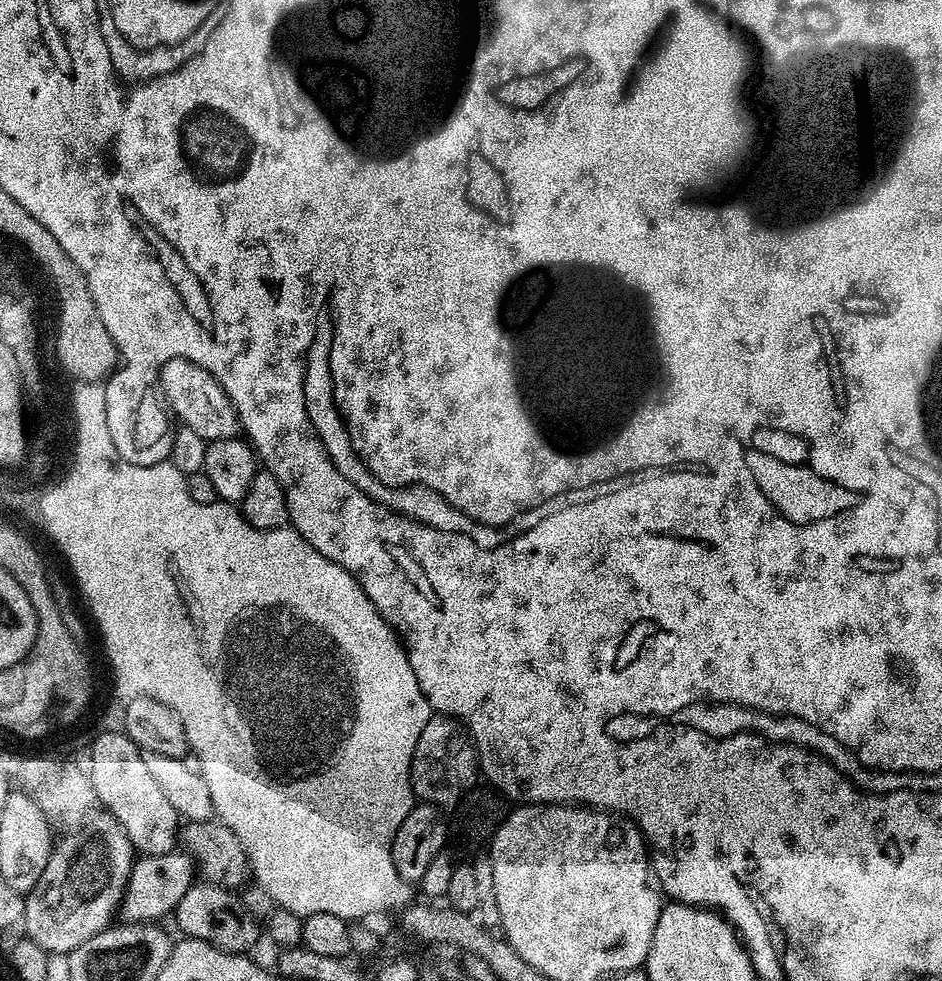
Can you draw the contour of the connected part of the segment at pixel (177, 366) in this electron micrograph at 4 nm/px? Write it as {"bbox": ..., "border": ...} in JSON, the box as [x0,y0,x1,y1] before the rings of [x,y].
{"bbox":[158,358,241,442],"border":[[[184,358],[170,359],[163,364],[158,381],[162,396],[183,426],[188,427],[205,442],[235,439],[241,431],[240,420],[237,418],[236,408],[230,402],[221,384],[204,367]]]}

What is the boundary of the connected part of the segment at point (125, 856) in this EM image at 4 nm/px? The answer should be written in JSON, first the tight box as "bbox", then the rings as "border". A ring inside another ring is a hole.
{"bbox":[22,814,134,954],"border":[[[93,814],[87,817],[83,826],[69,831],[61,840],[64,841],[62,841],[61,844],[59,841],[59,843],[53,847],[52,856],[46,862],[46,870],[42,870],[42,878],[38,878],[35,888],[24,896],[24,919],[22,921],[22,928],[28,931],[25,932],[27,939],[33,940],[44,952],[49,954],[67,954],[73,952],[78,946],[82,946],[82,942],[90,942],[90,938],[94,938],[94,934],[104,931],[105,928],[113,923],[112,915],[113,918],[117,915],[120,900],[123,898],[128,876],[131,874],[131,868],[134,863],[134,849],[130,838],[126,832],[122,830],[122,826],[119,822],[107,814]]]}

